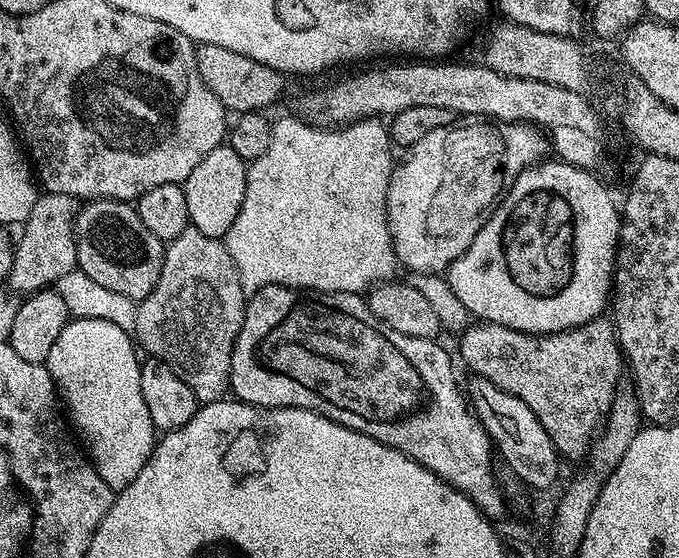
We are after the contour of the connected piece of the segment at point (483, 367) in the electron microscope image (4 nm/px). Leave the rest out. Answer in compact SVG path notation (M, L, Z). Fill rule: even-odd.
M597 318L565 332L543 334L476 322L459 333L460 356L469 373L494 382L514 398L522 398L534 410L565 461L583 461L621 387L620 371L626 368L616 325L604 319Z

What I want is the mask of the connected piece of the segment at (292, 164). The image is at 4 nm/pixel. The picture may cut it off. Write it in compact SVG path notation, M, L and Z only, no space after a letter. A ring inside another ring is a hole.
M289 114L272 125L272 141L266 154L262 158L251 161L248 164L248 181L246 182L246 198L242 202L242 210L238 210L238 218L234 218L234 226L230 226L226 243L230 258L234 258L234 266L240 275L242 286L254 293L267 284L281 284L287 288L311 290L316 294L329 294L328 292L361 292L367 293L377 284L387 284L398 269L396 251L392 245L392 235L388 229L388 183L392 180L393 145L390 143L390 132L385 121L380 118L356 120L353 124L345 124L343 127L318 128L314 124L308 124L304 120Z

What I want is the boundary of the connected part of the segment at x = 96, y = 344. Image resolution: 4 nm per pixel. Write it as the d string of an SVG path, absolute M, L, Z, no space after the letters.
M75 318L69 319L62 334L58 334L58 342L54 342L46 365L75 435L82 441L102 482L113 490L125 488L134 482L134 478L138 478L138 474L142 474L158 439L158 430L152 425L150 410L146 410L146 401L142 398L140 365L134 358L133 337L114 326L114 322Z

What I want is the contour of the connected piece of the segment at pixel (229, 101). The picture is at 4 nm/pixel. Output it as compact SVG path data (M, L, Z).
M200 44L196 50L196 57L202 82L210 86L214 98L218 98L218 102L222 102L222 106L229 113L264 112L284 92L285 73L262 62L254 62L254 58L238 54L238 50L226 50L226 46Z

